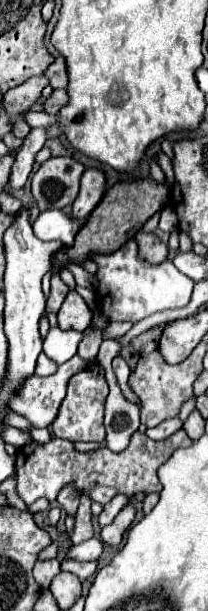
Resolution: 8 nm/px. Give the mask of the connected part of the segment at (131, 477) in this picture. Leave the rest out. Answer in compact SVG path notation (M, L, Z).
M178 429L172 437L164 441L152 441L140 431L136 431L130 439L130 445L122 453L112 453L110 449L80 453L74 449L72 441L52 437L44 445L34 445L32 457L18 457L18 463L16 463L18 495L26 505L34 503L40 497L56 501L62 487L74 485L80 493L86 493L92 501L104 507L118 493L134 495L138 491L144 491L144 493L162 491L162 485L158 485L160 481L156 475L158 467L166 463L176 449L190 447L190 445L192 445L192 439L186 435L184 429Z

